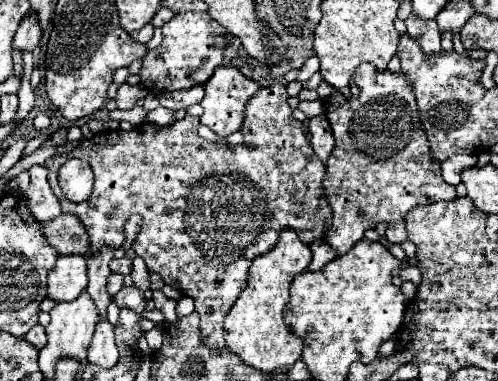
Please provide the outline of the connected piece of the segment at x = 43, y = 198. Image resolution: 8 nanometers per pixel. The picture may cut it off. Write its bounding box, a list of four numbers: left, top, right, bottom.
[24,164,62,222]

